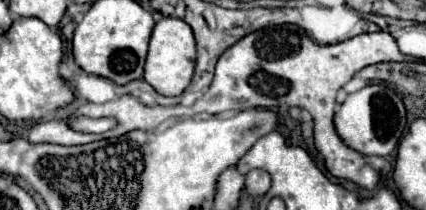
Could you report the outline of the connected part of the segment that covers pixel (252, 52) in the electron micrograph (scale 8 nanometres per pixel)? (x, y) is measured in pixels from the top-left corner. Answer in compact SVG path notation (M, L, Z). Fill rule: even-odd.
M293 24L283 26L271 26L257 32L247 34L239 42L235 42L231 48L227 48L215 68L215 78L211 88L189 108L183 106L141 106L141 102L133 96L119 96L113 102L105 104L81 104L75 112L71 112L65 118L51 120L51 122L39 122L31 128L29 140L35 142L51 142L51 144L63 144L63 146L77 146L87 144L101 138L117 138L123 136L129 130L155 130L157 124L165 122L167 118L179 118L179 116L195 116L197 112L207 114L219 114L223 110L251 110L251 108L283 108L283 106L297 106L307 112L311 112L315 120L315 148L325 160L325 168L331 176L351 180L361 188L373 190L379 182L379 176L373 168L365 164L365 158L351 150L337 134L333 126L333 116L337 108L337 92L343 88L361 68L377 62L401 62L409 60L409 56L401 54L397 48L397 42L389 32L373 32L373 34L359 34L339 44L321 46L313 42L303 28ZM79 116L89 118L115 118L117 126L103 134L89 134L77 132L71 128L71 122Z

